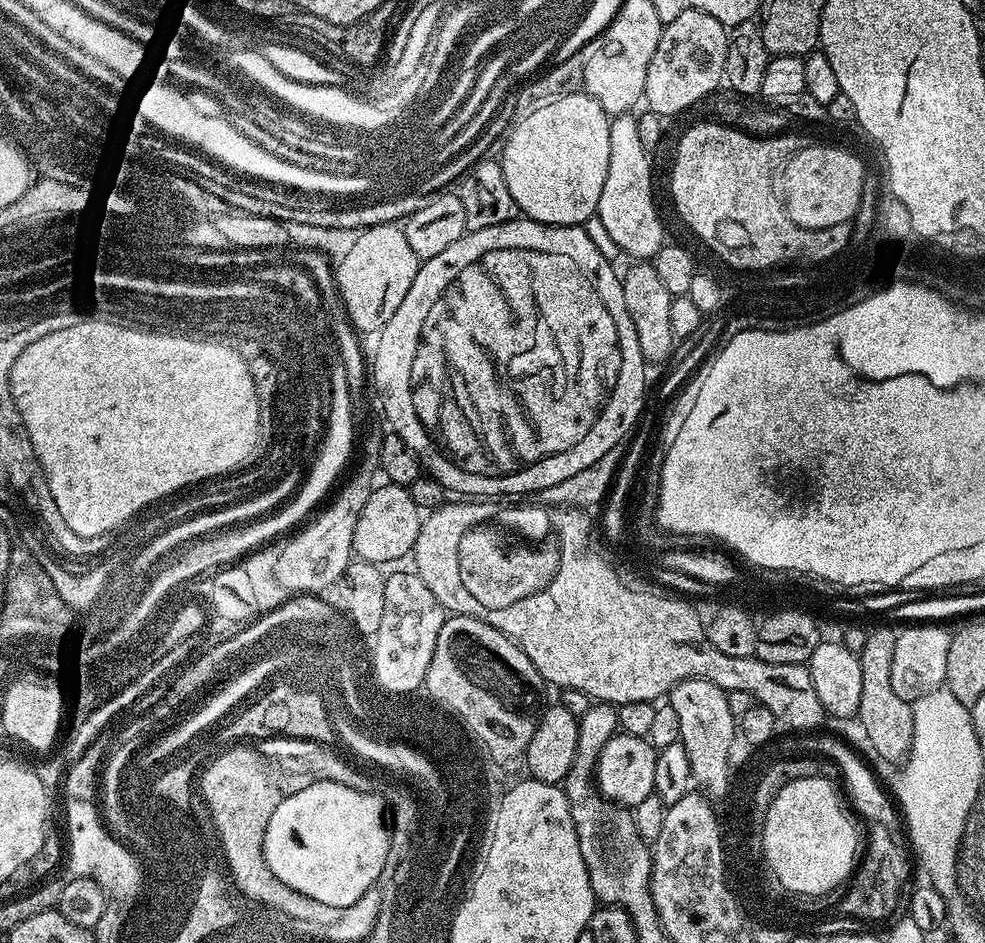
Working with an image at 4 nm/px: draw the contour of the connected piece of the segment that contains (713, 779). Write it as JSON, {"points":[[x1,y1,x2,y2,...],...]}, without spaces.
{"points":[[682,680,672,687,666,700,678,714,679,743,686,746,686,758,690,758,692,784,709,797,727,797,730,792,732,747,738,736,738,720,730,714,728,693,714,686,714,682]]}

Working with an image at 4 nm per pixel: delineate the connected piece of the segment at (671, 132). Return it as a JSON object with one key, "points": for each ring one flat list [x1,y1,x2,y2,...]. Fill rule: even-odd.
{"points":[[728,88,717,89,678,115,660,117,661,133,659,134,657,146,651,151,651,162,658,166,671,164,676,156,677,142,681,140,682,134,685,133,690,123,717,123,756,136,770,136,783,133,791,127,789,125,792,122,791,114,784,108,787,107,771,106,769,103,760,101,755,97,739,95]]}

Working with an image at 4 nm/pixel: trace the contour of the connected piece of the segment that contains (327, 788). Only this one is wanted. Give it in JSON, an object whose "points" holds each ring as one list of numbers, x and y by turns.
{"points":[[313,779,297,792,289,791,264,826,264,861,277,885,285,884,308,902,346,908,374,888,386,864,389,825,384,822,385,801,371,796,368,790,351,788,339,779]]}

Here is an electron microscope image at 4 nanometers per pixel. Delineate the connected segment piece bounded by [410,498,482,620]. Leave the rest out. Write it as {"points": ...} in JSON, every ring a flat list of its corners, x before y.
{"points":[[472,498,467,502,460,502,464,504,451,504,451,502,445,502,440,505,439,508,433,508,423,517,420,525,420,533,416,538,416,545,412,547,410,553,411,559,416,559,414,564,414,571,420,575,422,582,426,582,426,586,430,586,430,594,434,594,434,598,438,598,438,602,444,607,445,613,455,614,457,616,473,616,480,620,480,612,482,608,476,604,474,598,470,598,466,594,466,590,462,588,460,580,458,580,458,574,456,574,456,544,458,544,458,538,460,538,460,532,462,528,472,522,472,518,476,514,480,514,480,508,482,508,482,498]]}

